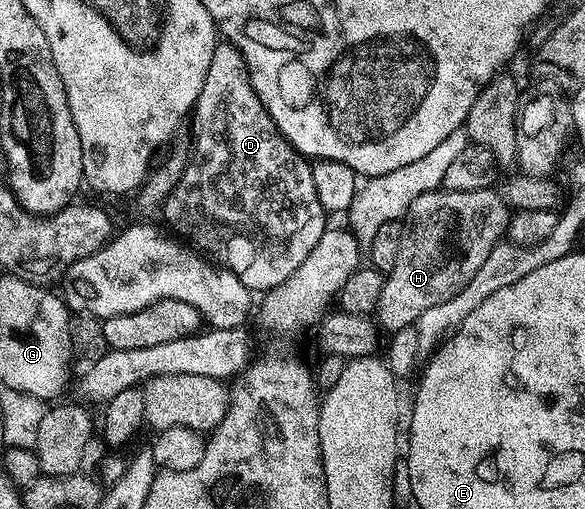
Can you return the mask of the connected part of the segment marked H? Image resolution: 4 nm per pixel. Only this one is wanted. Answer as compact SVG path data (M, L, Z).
M486 188L477 191L430 192L419 196L409 211L403 215L403 236L399 257L395 259L395 268L387 271L387 277L381 284L381 295L375 316L382 327L389 326L390 331L413 326L417 318L427 308L451 300L459 288L467 288L467 280L479 272L483 260L506 237L511 219L511 206L504 197L496 194L496 189Z

